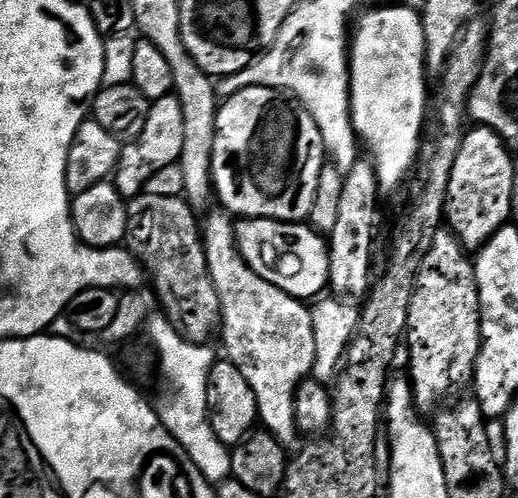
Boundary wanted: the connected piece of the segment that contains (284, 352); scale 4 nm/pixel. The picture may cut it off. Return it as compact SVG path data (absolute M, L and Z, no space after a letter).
M217 210L205 216L202 241L222 305L220 336L226 346L225 358L252 385L261 426L283 445L290 445L300 435L294 398L299 385L313 372L316 361L312 311L303 300L276 289L276 285L264 281L246 264L234 236L235 220L225 210Z

